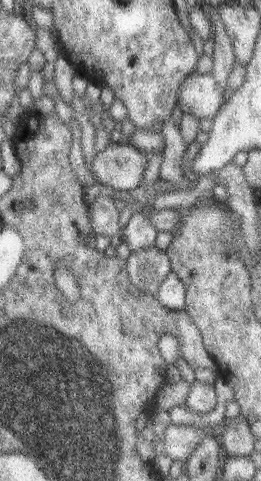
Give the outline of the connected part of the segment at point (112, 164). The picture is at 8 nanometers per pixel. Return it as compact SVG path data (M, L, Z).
M126 142L108 143L103 151L93 156L90 169L99 185L127 193L141 184L147 160Z

